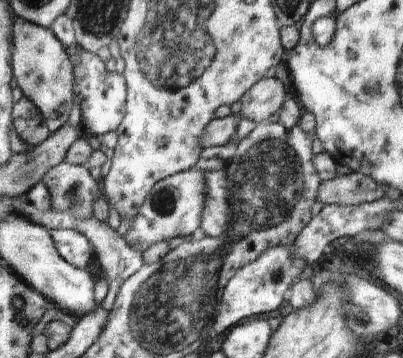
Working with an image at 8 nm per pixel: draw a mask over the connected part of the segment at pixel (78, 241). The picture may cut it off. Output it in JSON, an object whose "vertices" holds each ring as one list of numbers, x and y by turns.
{"vertices":[[55,229,50,231,50,235,60,257,66,263,78,269,87,269,95,251,83,233,73,229]]}

